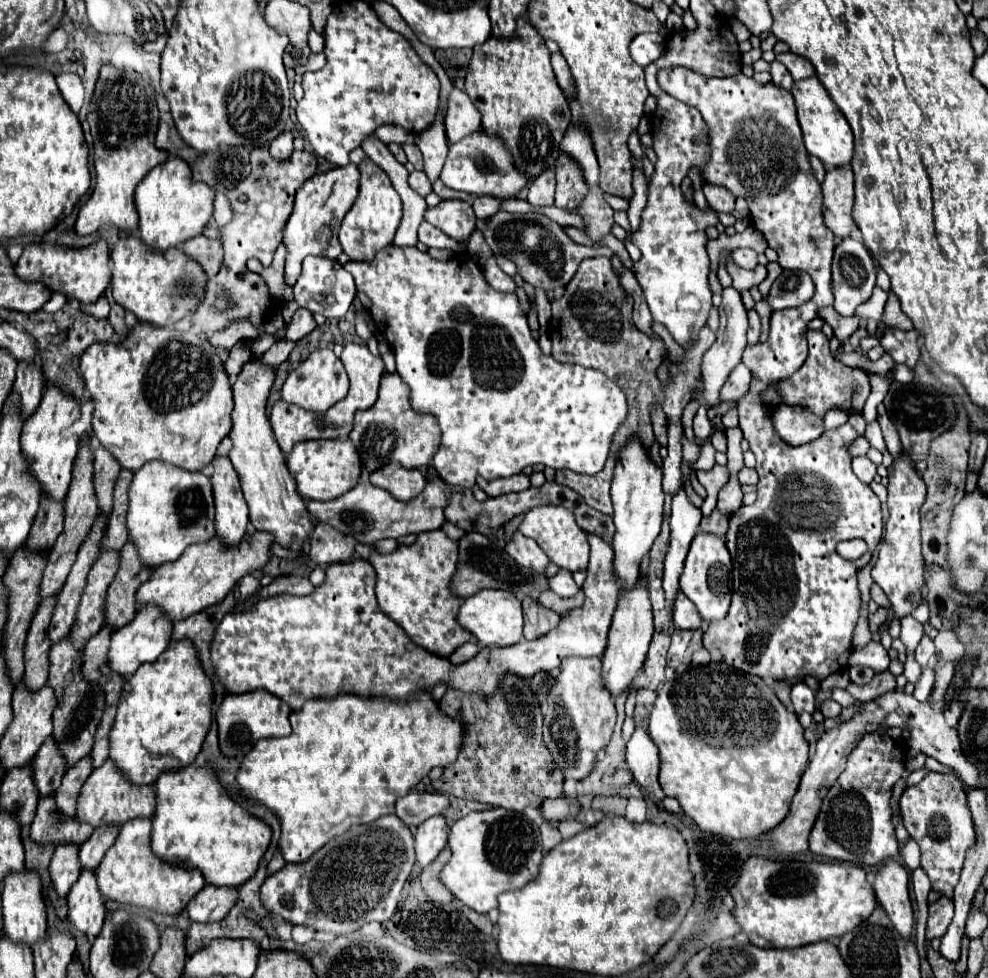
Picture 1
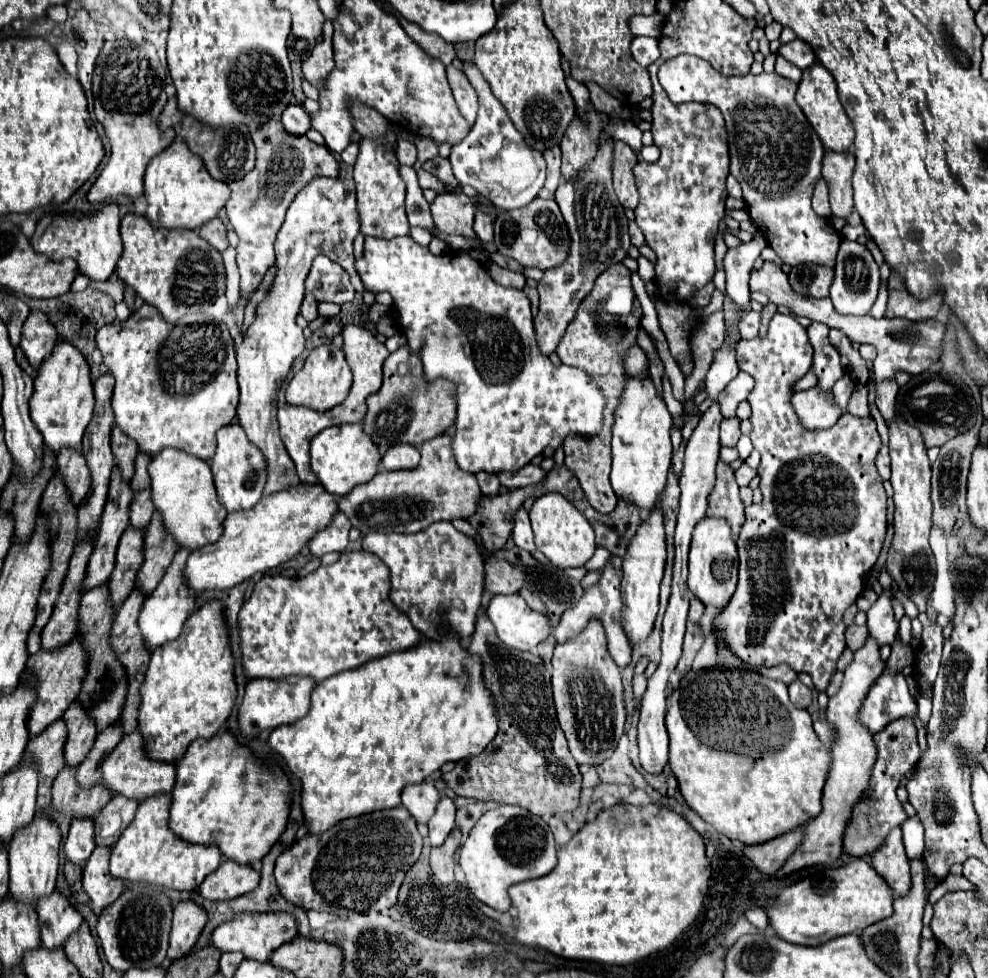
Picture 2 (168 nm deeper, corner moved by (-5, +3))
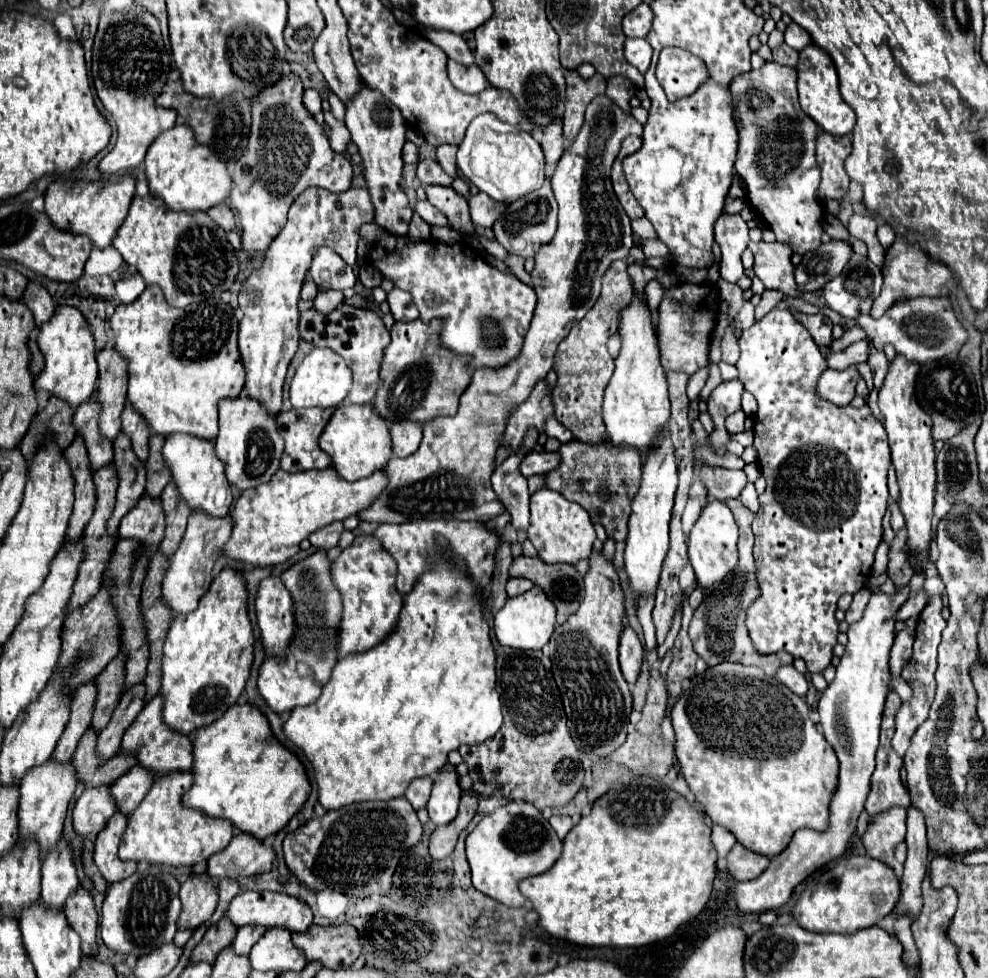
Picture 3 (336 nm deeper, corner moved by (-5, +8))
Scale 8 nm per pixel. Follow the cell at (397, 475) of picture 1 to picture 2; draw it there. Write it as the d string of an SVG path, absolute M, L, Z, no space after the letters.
M396 443L392 449L386 451L382 459L382 467L386 471L398 471L398 469L410 469L416 467L420 461L418 447L412 447L410 443Z

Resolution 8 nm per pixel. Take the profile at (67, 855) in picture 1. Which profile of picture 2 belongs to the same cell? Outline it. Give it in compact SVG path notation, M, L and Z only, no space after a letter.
M72 819L70 833L64 843L68 861L72 861L74 865L84 865L96 847L94 839L94 819Z

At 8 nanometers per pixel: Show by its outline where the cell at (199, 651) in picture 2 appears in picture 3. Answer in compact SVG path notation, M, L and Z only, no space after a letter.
M224 568L200 598L198 608L188 618L170 624L164 656L160 696L164 700L164 724L184 736L212 724L240 698L254 660L254 636L246 614L246 584L232 568Z

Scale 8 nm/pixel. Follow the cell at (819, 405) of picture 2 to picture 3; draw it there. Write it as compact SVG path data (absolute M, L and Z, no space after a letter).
M850 366L846 372L836 372L828 368L822 372L816 384L816 396L836 406L848 406L848 402L854 398L854 386L858 376L860 374L854 366Z

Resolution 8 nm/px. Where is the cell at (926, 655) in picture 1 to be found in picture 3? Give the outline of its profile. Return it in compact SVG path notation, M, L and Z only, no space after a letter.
M934 576L934 578L926 578L926 582L924 582L924 590L926 590L926 596L928 596L928 600L930 598L934 598L934 596L942 596L944 594L944 590L946 590L946 586L942 584L942 580L938 578L938 576Z

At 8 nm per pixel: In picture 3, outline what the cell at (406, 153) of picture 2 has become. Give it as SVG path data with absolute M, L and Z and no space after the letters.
M406 142L404 150L402 150L402 160L406 164L416 164L418 162L418 146L412 142Z

